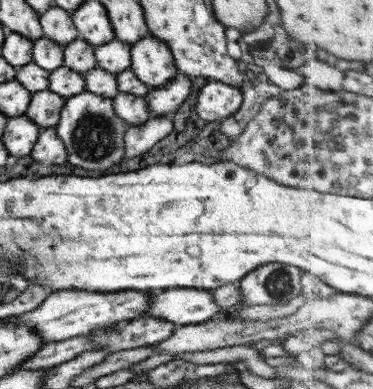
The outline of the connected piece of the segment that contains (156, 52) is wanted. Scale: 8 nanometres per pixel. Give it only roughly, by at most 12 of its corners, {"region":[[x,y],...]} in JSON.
{"region":[[151,35],[130,45],[129,70],[148,89],[178,76]]}

